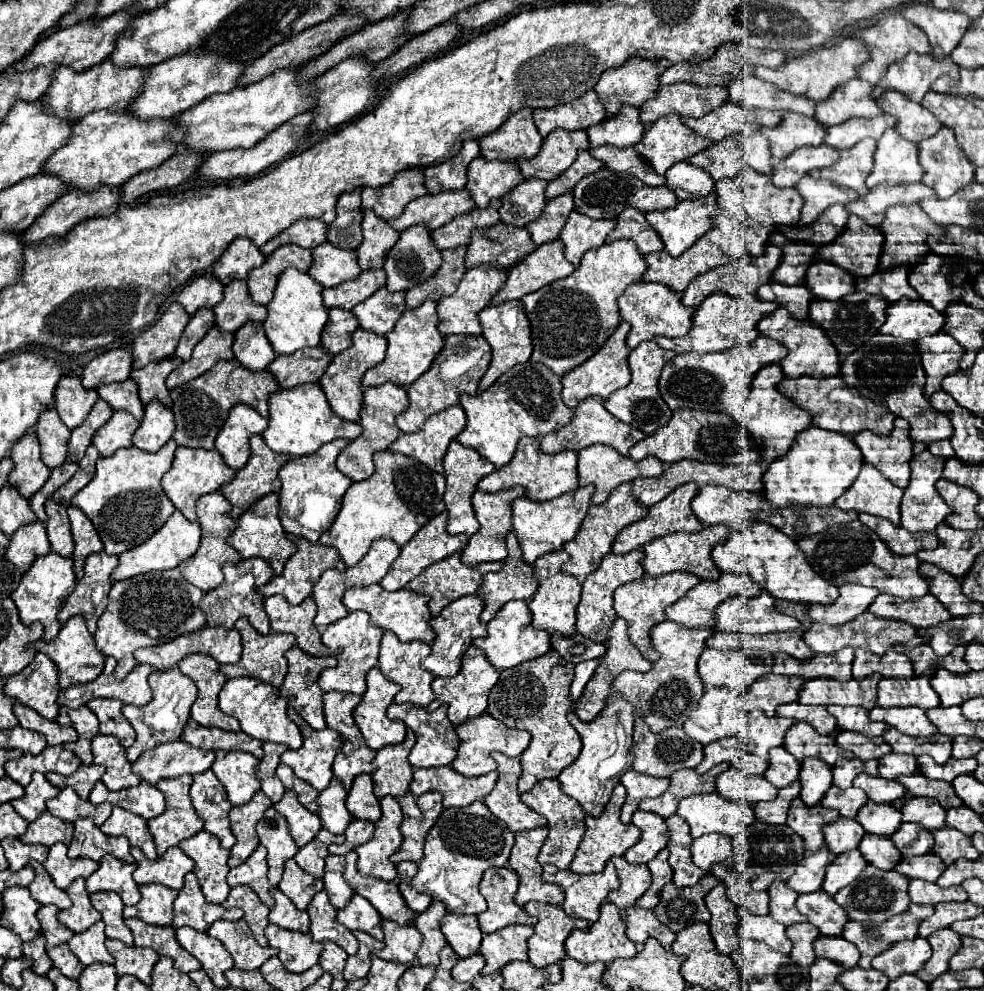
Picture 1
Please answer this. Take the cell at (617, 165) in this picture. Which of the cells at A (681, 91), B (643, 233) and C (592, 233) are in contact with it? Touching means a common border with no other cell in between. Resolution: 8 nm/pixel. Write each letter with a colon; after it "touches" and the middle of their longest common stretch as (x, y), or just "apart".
A: apart
B: apart
C: apart

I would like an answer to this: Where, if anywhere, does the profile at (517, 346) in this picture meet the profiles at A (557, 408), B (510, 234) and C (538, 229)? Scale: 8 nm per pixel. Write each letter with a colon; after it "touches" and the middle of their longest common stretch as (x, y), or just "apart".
A: touches (503, 373)
B: apart
C: apart

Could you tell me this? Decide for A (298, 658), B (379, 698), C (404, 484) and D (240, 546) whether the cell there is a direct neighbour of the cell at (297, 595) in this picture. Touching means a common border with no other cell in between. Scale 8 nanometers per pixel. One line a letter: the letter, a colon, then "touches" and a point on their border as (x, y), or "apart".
A: apart
B: apart
C: touches (336, 550)
D: touches (289, 558)

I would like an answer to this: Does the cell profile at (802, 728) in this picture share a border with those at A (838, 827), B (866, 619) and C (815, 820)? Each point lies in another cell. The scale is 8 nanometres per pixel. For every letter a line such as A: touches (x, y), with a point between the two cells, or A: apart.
A: apart
B: apart
C: apart

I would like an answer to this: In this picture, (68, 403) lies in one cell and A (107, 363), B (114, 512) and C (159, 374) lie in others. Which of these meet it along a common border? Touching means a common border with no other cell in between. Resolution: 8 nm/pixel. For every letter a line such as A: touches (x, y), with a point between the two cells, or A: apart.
A: touches (82, 385)
B: apart
C: apart

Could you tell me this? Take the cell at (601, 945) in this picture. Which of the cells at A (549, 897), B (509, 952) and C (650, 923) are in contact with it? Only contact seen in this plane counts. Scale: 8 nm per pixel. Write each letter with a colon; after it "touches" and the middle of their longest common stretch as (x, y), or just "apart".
A: apart
B: apart
C: touches (627, 935)

